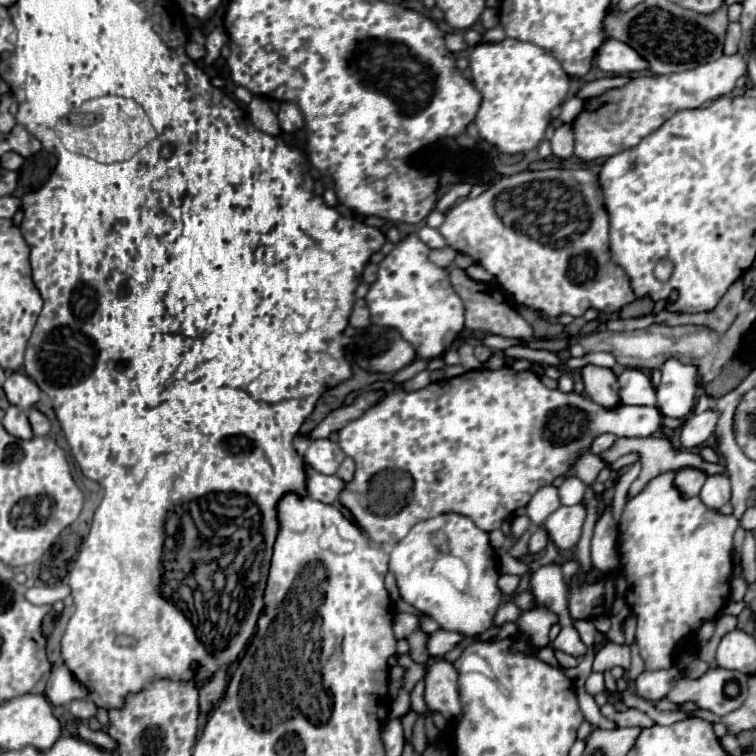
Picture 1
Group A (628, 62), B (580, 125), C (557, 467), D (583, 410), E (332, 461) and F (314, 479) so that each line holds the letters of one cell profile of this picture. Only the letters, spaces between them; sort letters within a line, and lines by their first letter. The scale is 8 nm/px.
A
B
C D
E
F

